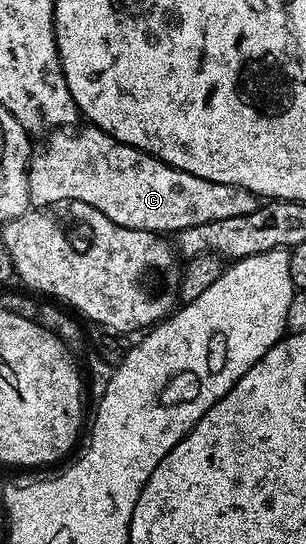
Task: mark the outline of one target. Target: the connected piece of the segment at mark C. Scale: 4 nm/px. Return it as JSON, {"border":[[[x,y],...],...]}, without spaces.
{"border":[[[86,126],[80,132],[75,130],[55,130],[46,137],[43,149],[29,160],[27,189],[31,203],[35,206],[51,206],[58,200],[75,200],[76,205],[93,206],[101,210],[105,218],[120,224],[122,228],[140,228],[156,234],[174,234],[189,226],[201,226],[201,222],[217,222],[217,218],[237,218],[253,214],[261,203],[260,197],[241,186],[229,186],[221,182],[209,182],[193,174],[185,174],[176,168],[170,168],[155,156],[142,152],[128,144],[117,142],[99,128]]]}

